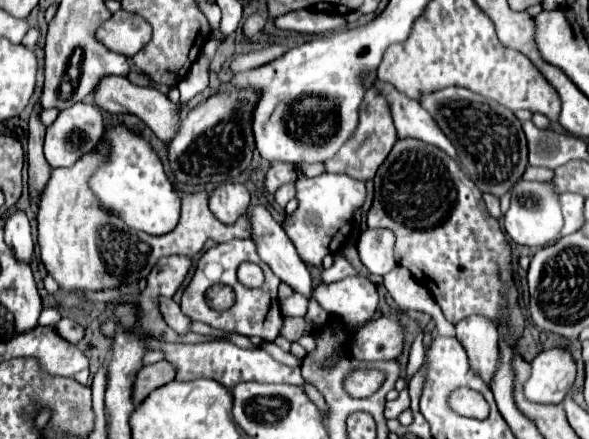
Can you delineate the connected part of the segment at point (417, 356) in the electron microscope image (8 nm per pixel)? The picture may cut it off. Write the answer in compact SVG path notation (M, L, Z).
M418 336L418 338L414 340L414 344L412 344L412 350L410 350L410 362L408 362L406 382L410 380L412 372L416 372L416 370L422 366L422 362L424 362L424 350L422 350L422 348L424 348L424 346L422 346L422 336Z

